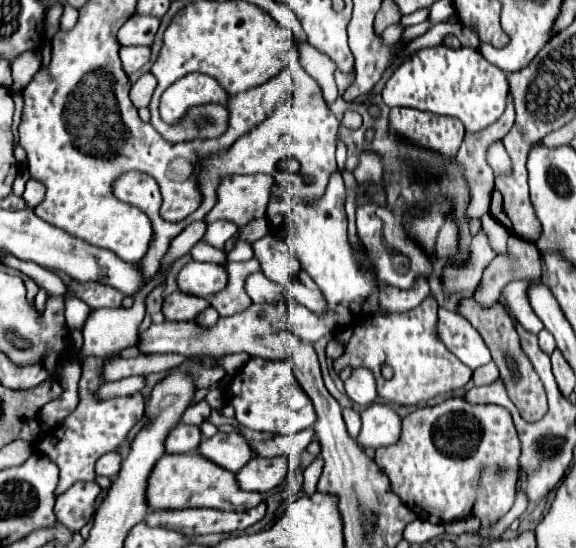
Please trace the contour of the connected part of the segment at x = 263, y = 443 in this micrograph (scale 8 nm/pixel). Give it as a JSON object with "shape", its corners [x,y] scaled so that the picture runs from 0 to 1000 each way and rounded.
{"shape":[[[391,774],[378,781],[382,788],[398,792],[403,785],[413,785],[427,796],[427,803],[434,807],[434,814],[444,821],[444,832],[455,836],[476,836],[476,832],[521,832],[535,810],[545,799],[545,785],[524,785],[510,796],[486,796],[486,792],[455,792],[455,788],[441,788],[431,785],[424,777],[410,777]]]}

